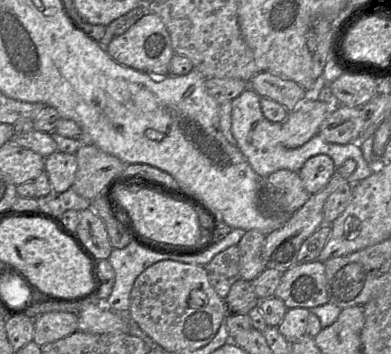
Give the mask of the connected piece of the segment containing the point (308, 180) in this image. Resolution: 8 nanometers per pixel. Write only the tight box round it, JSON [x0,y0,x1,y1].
[299,154,335,193]

